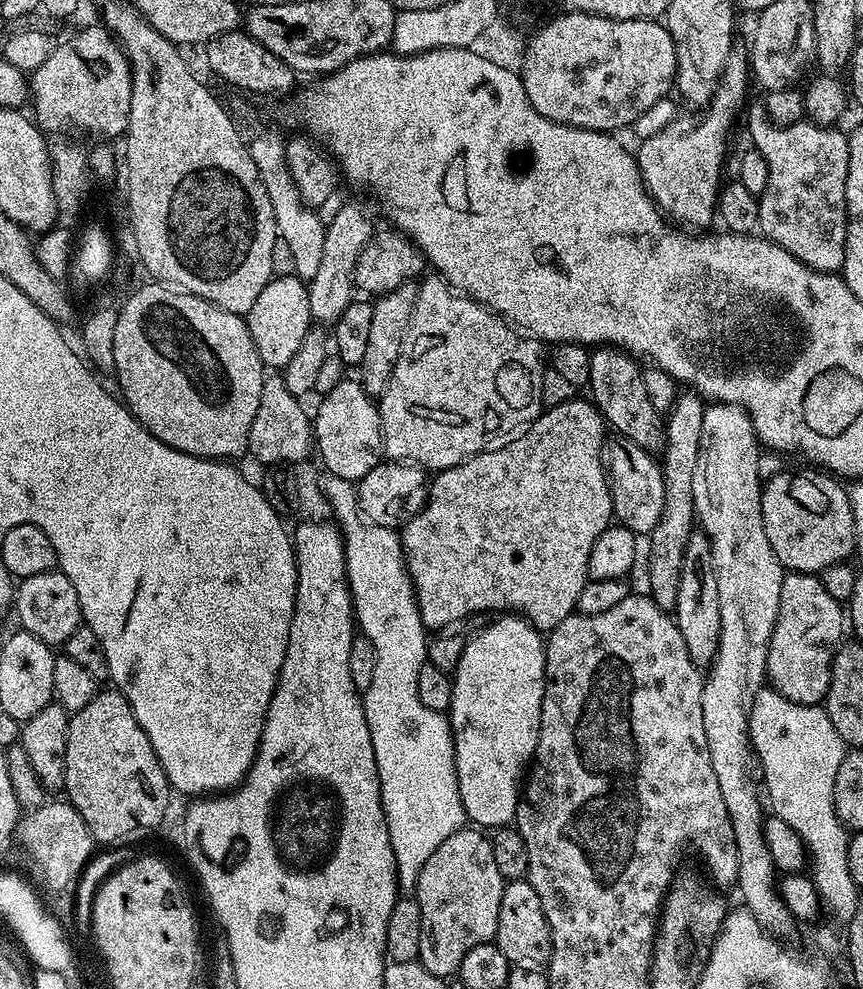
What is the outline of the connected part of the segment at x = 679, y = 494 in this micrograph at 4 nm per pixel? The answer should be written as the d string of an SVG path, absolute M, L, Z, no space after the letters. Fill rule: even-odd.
M684 390L679 393L672 407L667 413L664 431L662 433L662 467L664 470L664 505L662 518L658 518L658 526L650 534L652 540L648 544L648 588L653 602L665 610L675 609L678 598L678 582L682 570L682 554L686 554L686 542L690 534L697 527L696 507L694 506L694 470L698 467L698 446L702 438L702 414L706 401L695 390Z

